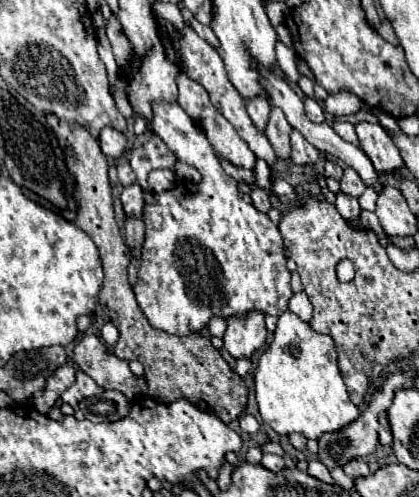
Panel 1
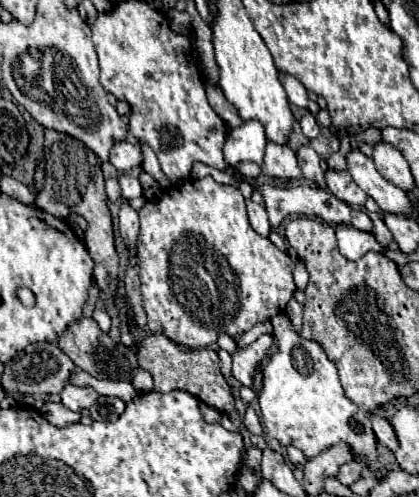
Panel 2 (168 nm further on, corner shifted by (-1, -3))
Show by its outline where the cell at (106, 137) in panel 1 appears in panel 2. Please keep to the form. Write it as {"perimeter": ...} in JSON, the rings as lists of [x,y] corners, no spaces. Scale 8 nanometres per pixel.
{"perimeter":[[[118,141],[110,151],[110,163],[118,171],[128,173],[142,165],[142,151],[138,145],[132,145],[128,141]]]}

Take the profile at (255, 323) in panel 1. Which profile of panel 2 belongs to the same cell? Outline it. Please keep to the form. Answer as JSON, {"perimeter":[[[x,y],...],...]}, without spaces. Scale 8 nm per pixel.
{"perimeter":[[[270,333],[260,335],[256,343],[252,343],[248,349],[236,349],[236,353],[232,355],[234,367],[232,367],[232,375],[234,379],[238,379],[242,385],[252,387],[252,379],[254,379],[254,371],[260,365],[260,361],[266,357],[270,345],[272,345],[274,337]]]}

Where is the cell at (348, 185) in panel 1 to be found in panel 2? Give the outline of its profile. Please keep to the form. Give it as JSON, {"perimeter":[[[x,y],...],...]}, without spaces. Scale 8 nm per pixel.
{"perimeter":[[[326,169],[324,177],[326,177],[326,183],[328,183],[328,191],[334,193],[340,201],[344,201],[352,207],[364,207],[368,195],[354,183],[354,179],[350,177],[348,171]]]}

